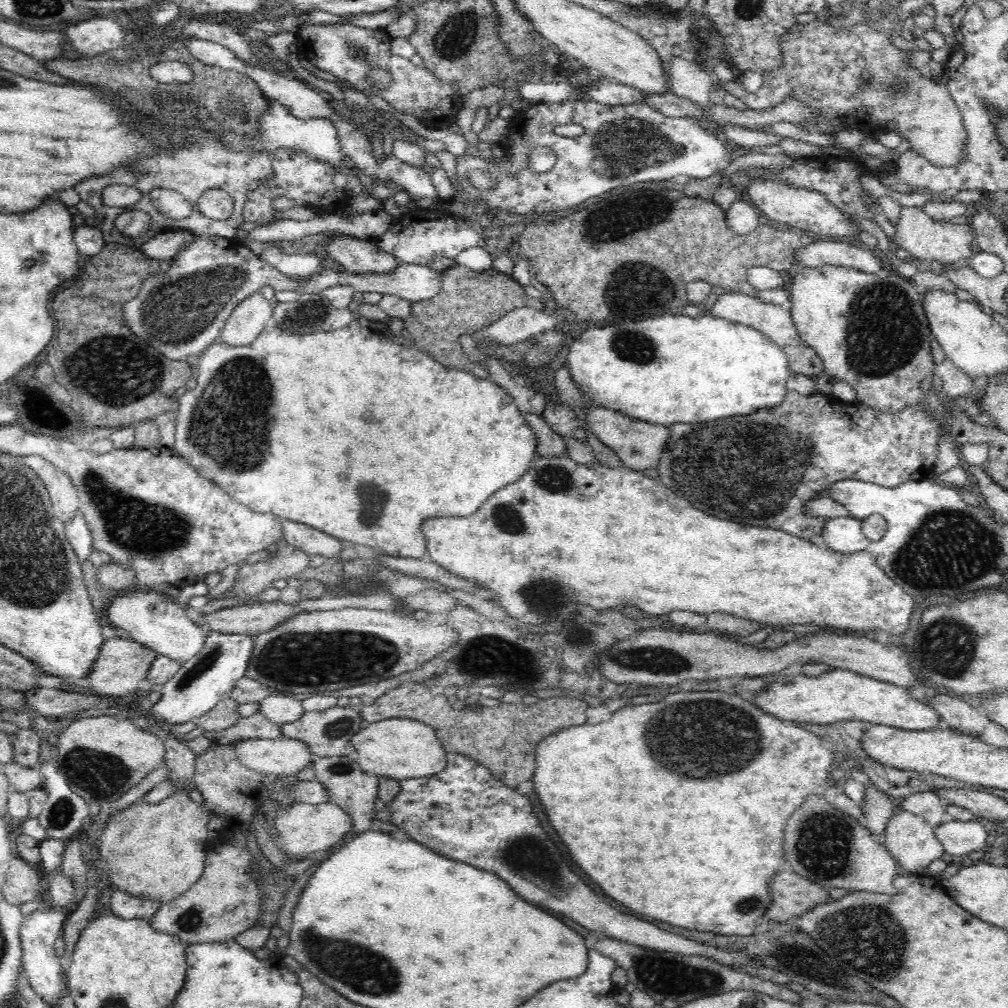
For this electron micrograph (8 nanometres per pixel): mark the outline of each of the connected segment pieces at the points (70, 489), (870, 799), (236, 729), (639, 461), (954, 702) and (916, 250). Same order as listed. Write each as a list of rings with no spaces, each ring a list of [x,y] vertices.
[[[38,454],[22,456],[20,462],[26,468],[30,468],[44,482],[44,486],[50,492],[50,498],[52,498],[58,518],[62,522],[70,520],[74,511],[79,508],[78,489],[74,486],[70,476]]]
[[[870,782],[865,787],[861,808],[863,811],[861,824],[868,828],[879,841],[882,841],[887,823],[894,815],[890,796],[880,790],[876,783]]]
[[[258,712],[240,718],[236,724],[222,729],[216,733],[214,743],[229,743],[236,739],[270,739],[276,740],[282,737],[281,725],[274,724],[268,720],[262,713]]]
[[[588,406],[585,422],[587,422],[588,430],[612,449],[624,466],[629,469],[644,471],[648,468],[658,468],[665,454],[666,446],[669,445],[669,427],[628,418],[622,413],[603,409],[601,406]]]
[[[935,693],[928,700],[928,706],[933,708],[940,718],[946,720],[950,728],[972,736],[980,736],[991,721],[975,703],[968,703],[946,694]]]
[[[902,207],[894,226],[894,244],[910,252],[912,257],[928,260],[934,265],[938,262],[954,264],[960,259],[967,262],[975,251],[974,237],[969,224],[955,224],[946,219],[930,217],[923,207]]]

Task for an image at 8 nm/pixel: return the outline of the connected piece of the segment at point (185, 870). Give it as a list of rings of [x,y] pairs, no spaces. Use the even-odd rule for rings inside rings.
[[[184,792],[158,803],[141,800],[112,814],[106,820],[104,828],[100,828],[100,832],[96,830],[96,854],[100,854],[113,888],[132,895],[160,899],[163,903],[188,890],[198,878],[201,878],[203,867],[206,866],[204,862],[210,847],[208,822],[211,816],[212,813],[203,803],[194,802]]]

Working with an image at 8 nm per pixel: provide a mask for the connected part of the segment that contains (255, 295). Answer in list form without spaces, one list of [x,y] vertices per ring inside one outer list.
[[[254,291],[236,305],[219,340],[234,346],[250,346],[273,318],[273,306],[260,291]]]

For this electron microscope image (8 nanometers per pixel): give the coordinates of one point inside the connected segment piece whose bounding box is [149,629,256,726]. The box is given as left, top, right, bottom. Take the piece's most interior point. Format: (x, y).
(203, 680)

